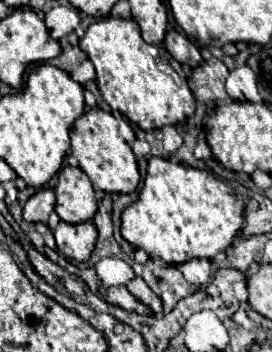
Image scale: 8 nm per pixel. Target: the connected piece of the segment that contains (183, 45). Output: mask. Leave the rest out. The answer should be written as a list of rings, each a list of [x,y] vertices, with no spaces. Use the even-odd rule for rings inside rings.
[[[168,30],[164,46],[170,52],[170,56],[174,60],[178,60],[180,64],[188,64],[190,68],[196,68],[196,64],[202,64],[200,50],[184,34],[180,34],[176,30]]]

